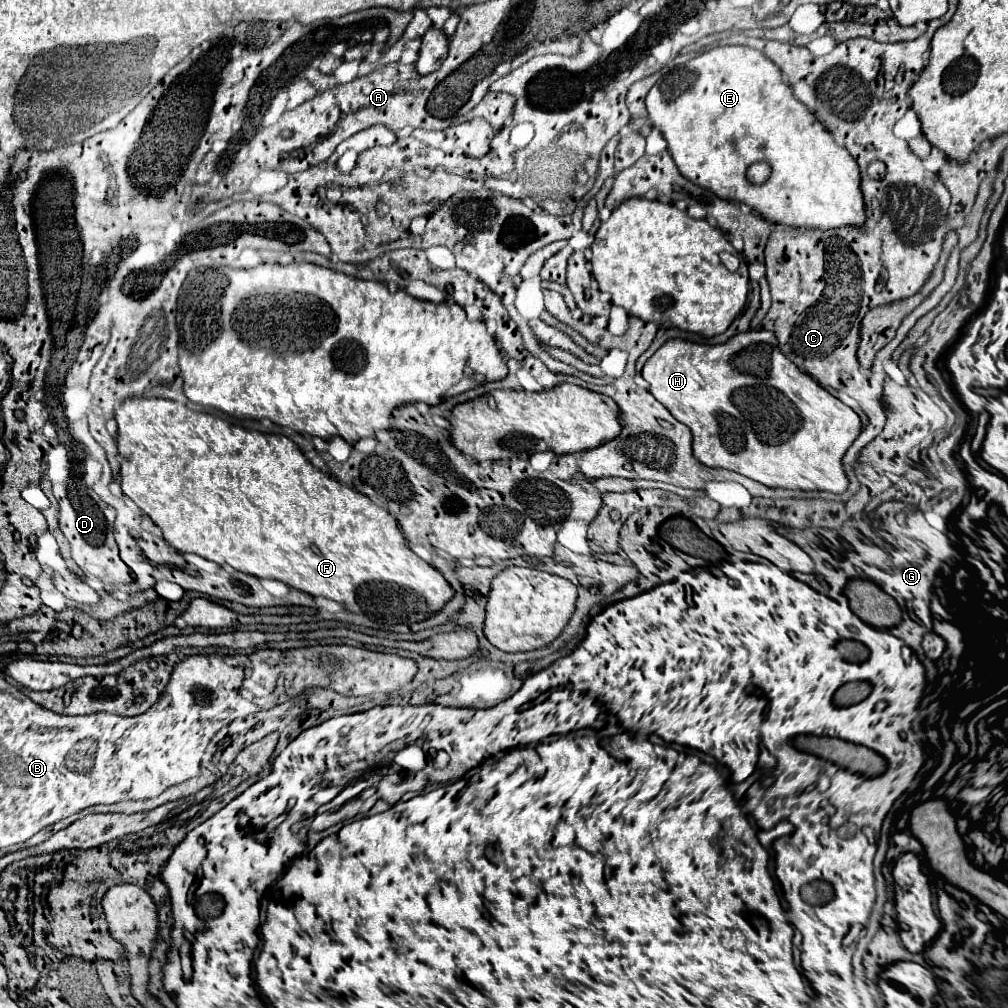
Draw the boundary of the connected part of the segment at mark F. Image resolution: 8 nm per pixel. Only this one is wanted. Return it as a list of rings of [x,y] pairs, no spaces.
[[[126,398],[122,406],[116,410],[116,422],[118,422],[118,452],[124,458],[122,468],[120,468],[120,478],[122,478],[122,492],[146,514],[152,518],[152,522],[162,530],[164,540],[174,546],[178,552],[188,554],[194,552],[206,560],[212,560],[220,566],[232,566],[234,570],[248,572],[258,578],[274,578],[280,580],[296,590],[302,590],[310,596],[324,596],[328,600],[338,602],[342,608],[356,612],[356,614],[366,614],[372,620],[378,622],[388,622],[388,624],[412,624],[426,620],[432,616],[436,610],[440,610],[454,594],[454,590],[448,586],[448,582],[442,578],[442,574],[418,558],[404,542],[404,536],[398,528],[398,522],[388,514],[388,510],[376,506],[370,502],[364,494],[360,494],[354,488],[348,488],[346,484],[338,482],[330,474],[314,468],[302,450],[286,436],[276,436],[276,434],[264,434],[264,432],[248,432],[242,426],[234,426],[214,414],[206,412],[192,412],[180,402],[174,400],[164,400],[164,398]]]

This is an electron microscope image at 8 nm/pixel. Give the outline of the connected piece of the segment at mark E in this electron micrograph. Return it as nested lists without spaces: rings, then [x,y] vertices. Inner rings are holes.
[[[718,46],[686,64],[676,66],[652,86],[646,96],[648,118],[668,142],[672,160],[680,174],[690,182],[712,190],[724,200],[748,204],[768,222],[810,228],[858,226],[864,222],[864,198],[860,192],[860,172],[856,160],[846,148],[838,146],[832,134],[814,120],[814,114],[792,96],[792,90],[782,82],[782,74],[774,62],[762,52],[746,46]],[[758,160],[768,160],[774,166],[774,176],[762,186],[746,182],[746,166]]]

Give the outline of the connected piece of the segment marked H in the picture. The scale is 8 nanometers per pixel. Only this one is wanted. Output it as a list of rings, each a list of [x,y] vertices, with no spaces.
[[[748,330],[716,346],[668,340],[646,360],[642,376],[650,384],[652,396],[690,428],[694,456],[704,466],[728,468],[770,488],[846,492],[848,478],[842,456],[860,434],[860,418],[808,374],[792,366],[778,350],[772,332]]]

